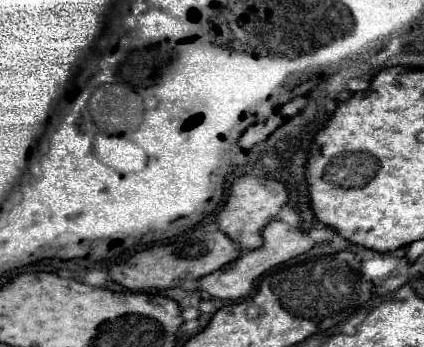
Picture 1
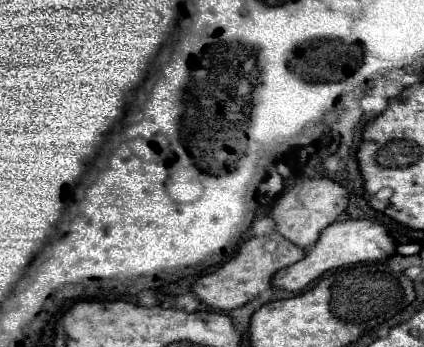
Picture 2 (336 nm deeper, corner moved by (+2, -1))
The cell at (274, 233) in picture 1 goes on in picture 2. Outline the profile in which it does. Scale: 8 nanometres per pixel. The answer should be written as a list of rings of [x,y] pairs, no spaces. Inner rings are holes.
[[[361,219],[361,221],[337,221],[337,223],[333,223],[333,227],[325,229],[325,235],[321,235],[321,239],[317,241],[317,247],[311,247],[307,251],[305,259],[301,259],[301,263],[295,263],[293,267],[279,271],[279,275],[275,277],[273,283],[275,283],[275,287],[283,287],[287,291],[301,291],[311,281],[321,277],[325,271],[363,263],[363,261],[383,261],[383,259],[393,257],[395,249],[397,249],[395,237],[391,237],[389,231],[379,223],[365,221],[365,219]]]

